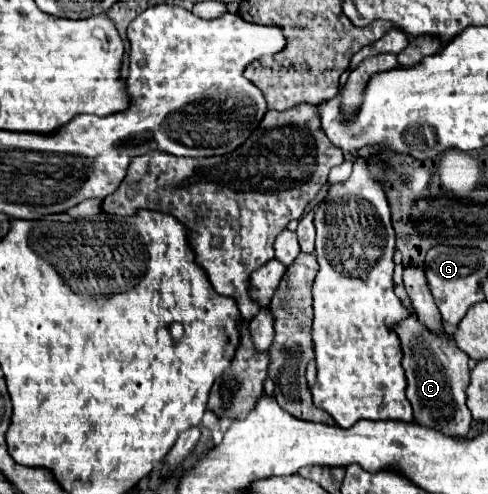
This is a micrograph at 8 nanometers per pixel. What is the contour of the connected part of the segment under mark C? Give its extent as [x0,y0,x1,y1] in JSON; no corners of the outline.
[395,314,471,438]

